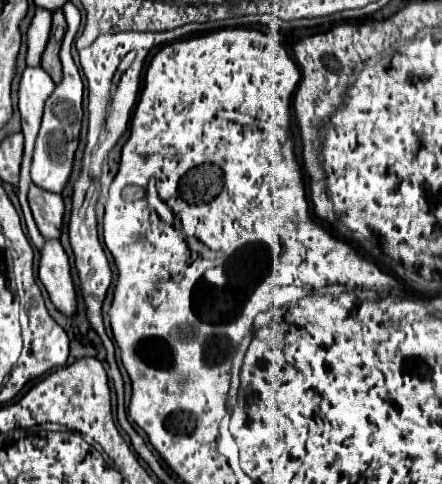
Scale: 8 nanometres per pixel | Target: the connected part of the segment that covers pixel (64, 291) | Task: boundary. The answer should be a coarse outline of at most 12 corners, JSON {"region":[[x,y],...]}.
{"region":[[45,239],[39,279],[53,305],[73,315],[71,267],[57,239]]}

